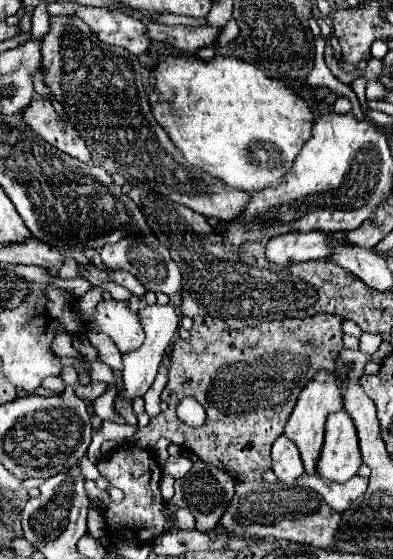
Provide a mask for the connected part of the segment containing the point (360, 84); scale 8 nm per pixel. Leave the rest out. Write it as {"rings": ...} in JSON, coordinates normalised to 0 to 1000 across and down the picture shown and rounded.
{"rings":[[[919,136],[916,140],[898,145],[893,152],[898,163],[906,166],[916,181],[919,193],[926,202],[934,202],[939,197],[934,181],[931,181],[931,170],[929,170],[929,159],[931,159],[934,147],[936,143],[926,136]]]}

